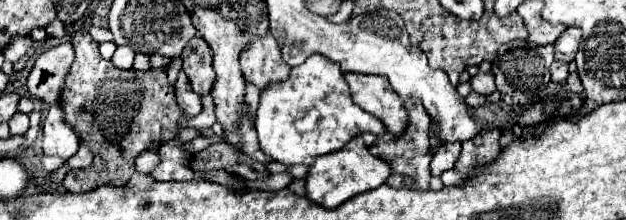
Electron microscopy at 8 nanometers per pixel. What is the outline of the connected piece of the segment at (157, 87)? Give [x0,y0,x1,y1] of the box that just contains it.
[59,28,183,192]

